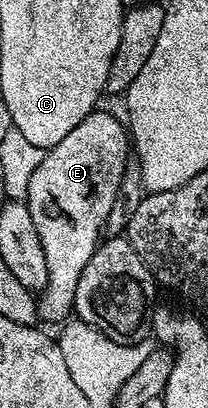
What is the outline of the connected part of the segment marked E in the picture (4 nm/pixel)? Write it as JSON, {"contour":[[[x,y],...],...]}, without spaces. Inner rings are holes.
{"contour":[[[95,108],[60,144],[43,153],[24,199],[47,260],[48,280],[37,304],[39,315],[50,322],[61,323],[71,317],[80,272],[84,272],[84,264],[92,260],[98,247],[120,188],[120,176],[124,176],[126,162],[132,157],[132,142],[123,119],[121,122],[102,109]]]}

